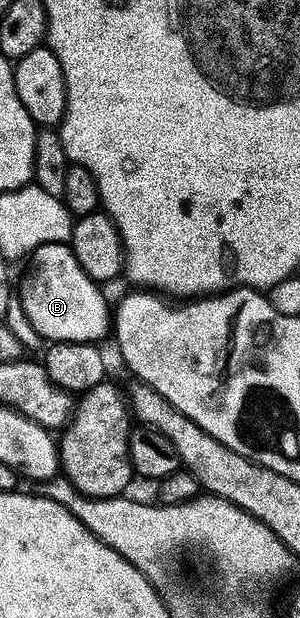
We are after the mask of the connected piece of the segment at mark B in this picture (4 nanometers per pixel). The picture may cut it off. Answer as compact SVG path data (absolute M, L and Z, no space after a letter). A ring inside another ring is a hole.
M56 243L40 246L33 255L30 257L31 265L24 277L22 287L18 289L18 297L22 299L22 304L20 304L21 310L26 314L28 320L30 321L32 327L36 329L39 335L43 338L45 342L48 343L66 343L66 344L101 344L107 336L111 336L112 328L114 325L114 319L112 316L111 308L108 309L108 301L105 295L102 293L103 288L96 284L92 278L82 269L82 265L78 264L78 259L74 257L74 253L69 244Z

